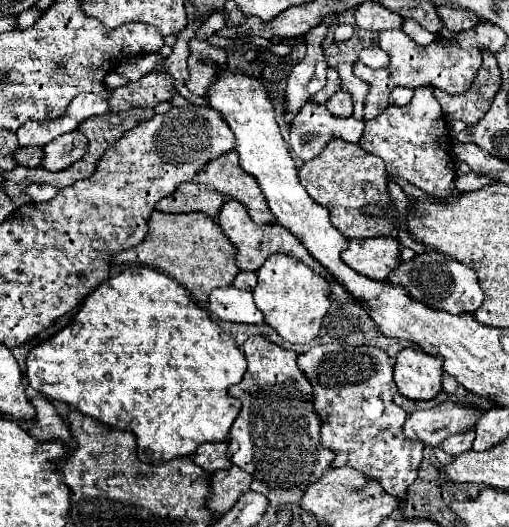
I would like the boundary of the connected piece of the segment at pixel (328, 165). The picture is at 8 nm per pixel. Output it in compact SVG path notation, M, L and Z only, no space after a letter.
M333 140L325 146L325 150L303 164L299 170L299 180L309 192L309 196L327 206L331 212L331 222L337 230L341 230L347 238L367 238L367 236L395 236L395 226L387 218L371 218L363 214L361 208L367 204L389 204L387 194L387 178L385 178L385 164L381 158L361 150L359 144L347 144L341 140Z

